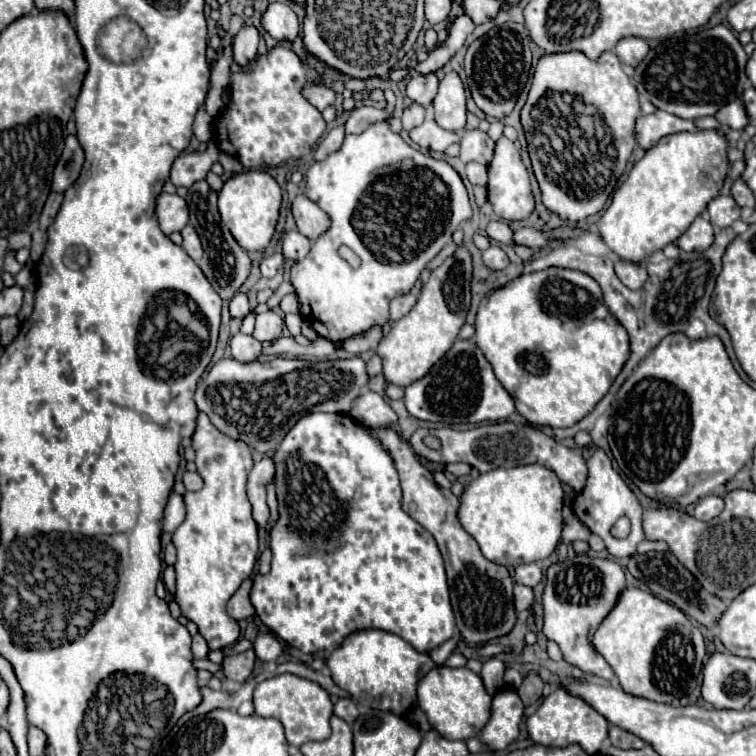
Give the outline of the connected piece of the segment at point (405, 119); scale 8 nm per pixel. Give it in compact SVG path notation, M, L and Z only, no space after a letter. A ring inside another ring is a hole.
M410 104L406 110L404 110L404 114L402 114L402 124L404 124L404 128L406 130L412 130L412 128L416 128L416 126L420 126L420 122L424 120L424 116L426 116L426 112L428 112L428 108L426 106L420 106L420 104Z

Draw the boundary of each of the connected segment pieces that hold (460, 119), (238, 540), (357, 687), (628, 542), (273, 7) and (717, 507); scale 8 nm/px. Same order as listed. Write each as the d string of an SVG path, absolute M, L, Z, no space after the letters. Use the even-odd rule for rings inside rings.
M446 72L440 80L438 94L434 98L436 122L446 130L462 130L466 126L466 96L458 72Z
M204 412L198 414L196 432L192 434L196 468L204 480L202 490L186 492L186 518L172 534L178 550L176 602L182 614L192 620L206 638L210 650L222 650L236 644L240 626L226 612L226 602L250 578L258 556L258 524L252 518L252 504L246 494L246 478L252 470L252 448L246 442L222 434Z
M358 630L352 632L342 640L338 648L334 648L326 656L326 666L330 668L332 680L348 690L360 704L388 710L398 714L398 702L400 710L406 712L416 704L416 682L420 674L424 676L430 668L434 668L434 662L428 654L416 652L408 642L404 642L400 636L384 632L384 630Z
M596 450L588 460L586 460L586 466L588 466L588 482L584 486L584 490L574 498L574 514L578 516L578 520L590 528L590 532L598 534L608 552L616 558L628 558L636 552L636 546L646 538L644 536L644 528L642 528L642 504L638 502L638 498L634 496L634 492L626 486L626 482L618 476L618 472L612 468L612 462L604 450ZM620 516L628 516L630 522L632 522L632 532L628 538L624 540L616 540L616 538L610 538L610 528L612 524L620 518Z
M274 2L268 6L268 10L264 12L262 18L264 28L268 30L268 34L276 40L290 40L294 42L300 30L300 22L298 16L294 14L294 10L288 4L282 2Z
M704 496L704 498L698 500L696 510L694 510L694 516L698 520L708 522L708 520L716 518L722 510L724 510L724 500L720 496Z

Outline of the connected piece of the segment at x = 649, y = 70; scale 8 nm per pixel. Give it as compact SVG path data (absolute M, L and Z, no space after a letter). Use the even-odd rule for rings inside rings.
M718 24L708 30L696 30L692 34L660 42L636 68L634 82L638 92L656 108L678 118L696 120L702 116L714 116L722 106L742 96L748 86L746 62L748 54L738 38L730 28Z

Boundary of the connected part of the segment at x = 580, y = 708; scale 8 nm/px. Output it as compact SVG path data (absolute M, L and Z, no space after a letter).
M556 688L542 706L528 718L526 722L528 736L536 744L544 746L568 746L568 744L580 744L586 754L598 754L602 740L608 736L608 720L598 714L592 706L588 706L582 698L570 696L566 690Z

